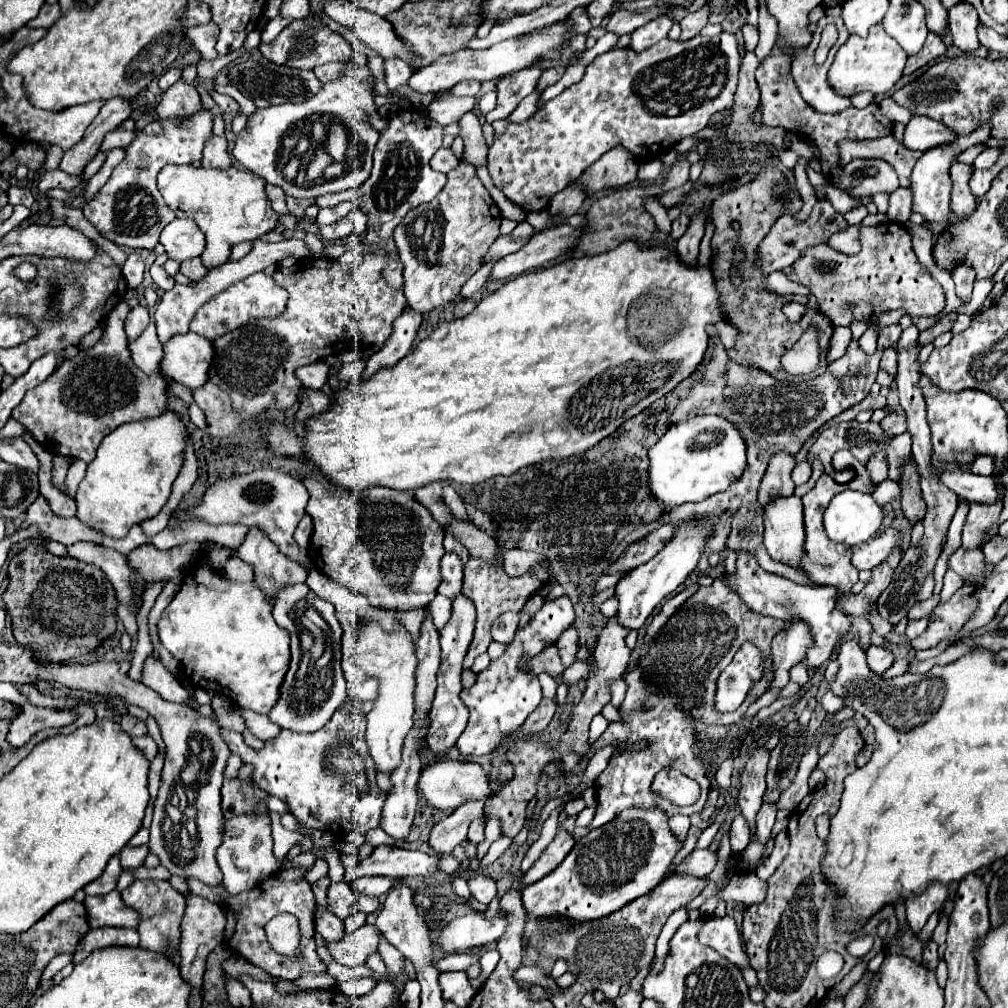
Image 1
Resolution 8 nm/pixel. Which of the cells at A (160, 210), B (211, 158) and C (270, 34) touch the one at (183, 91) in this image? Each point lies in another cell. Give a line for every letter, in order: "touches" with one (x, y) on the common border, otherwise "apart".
A: touches (183, 119)
B: apart
C: apart

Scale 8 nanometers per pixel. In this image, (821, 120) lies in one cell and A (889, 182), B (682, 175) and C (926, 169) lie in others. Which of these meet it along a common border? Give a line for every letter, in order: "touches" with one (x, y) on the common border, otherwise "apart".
A: touches (840, 176)
B: apart
C: apart

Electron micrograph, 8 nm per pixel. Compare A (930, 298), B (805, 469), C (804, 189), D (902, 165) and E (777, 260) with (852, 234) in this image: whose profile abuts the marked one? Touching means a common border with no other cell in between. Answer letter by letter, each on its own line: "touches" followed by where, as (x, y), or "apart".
A: touches (847, 253)
B: apart
C: apart
D: apart
E: touches (838, 232)

